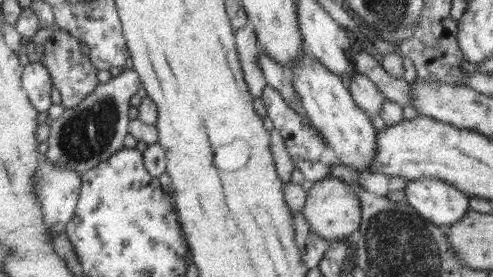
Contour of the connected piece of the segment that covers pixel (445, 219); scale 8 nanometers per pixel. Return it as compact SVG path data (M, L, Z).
M437 178L412 179L404 191L406 202L423 219L440 227L453 225L470 209L469 196Z

